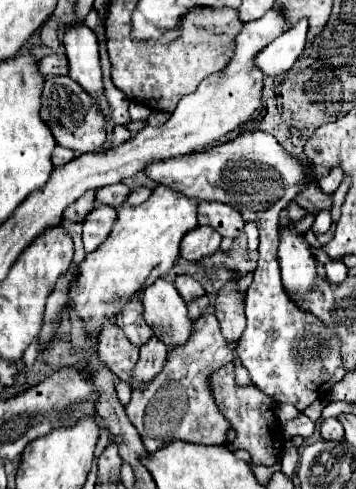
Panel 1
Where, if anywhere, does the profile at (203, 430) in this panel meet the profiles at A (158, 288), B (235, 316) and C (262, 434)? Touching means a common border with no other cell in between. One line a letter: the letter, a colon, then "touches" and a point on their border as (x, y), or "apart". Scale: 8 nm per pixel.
A: touches (189, 336)
B: touches (220, 330)
C: touches (213, 394)

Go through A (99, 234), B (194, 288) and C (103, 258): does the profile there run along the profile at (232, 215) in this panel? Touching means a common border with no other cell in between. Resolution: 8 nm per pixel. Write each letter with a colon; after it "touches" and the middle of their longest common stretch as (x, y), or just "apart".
A: apart
B: apart
C: touches (197, 213)

